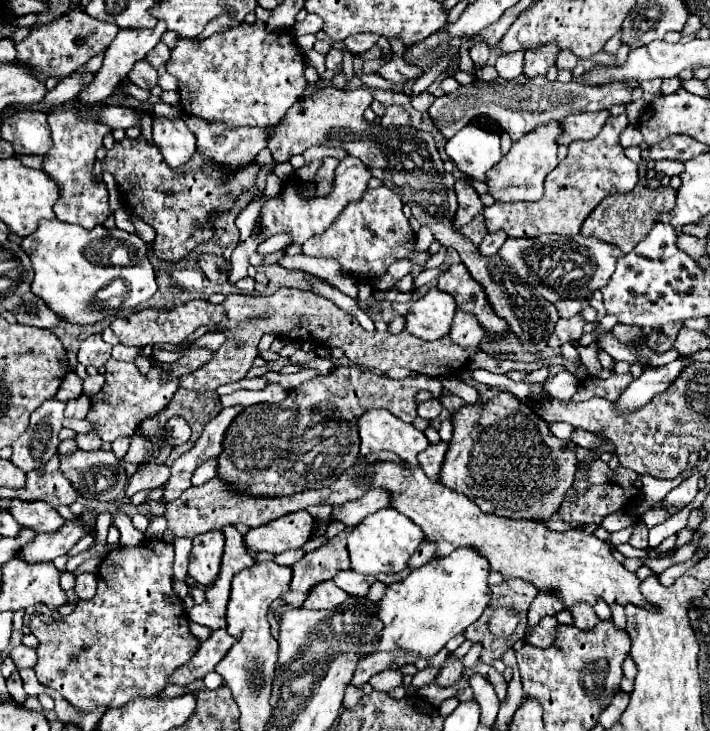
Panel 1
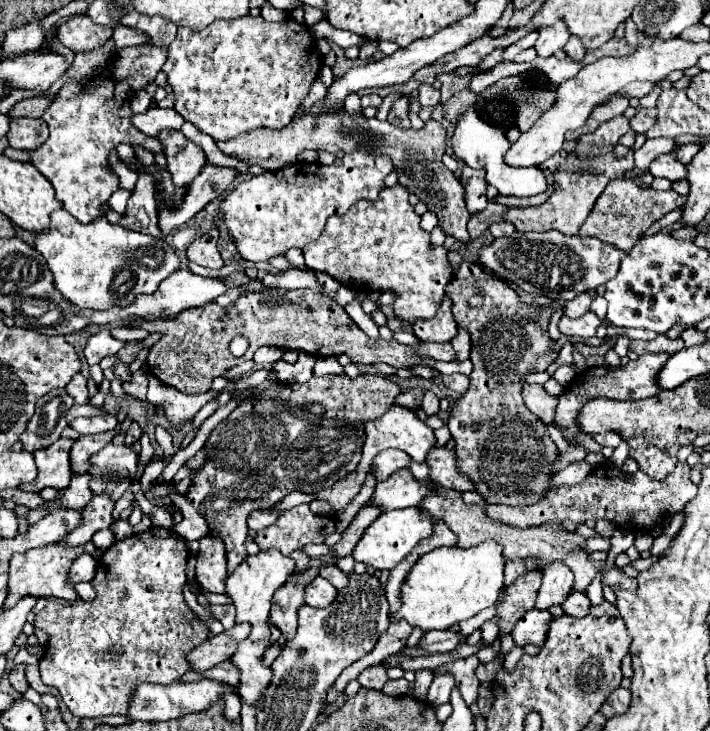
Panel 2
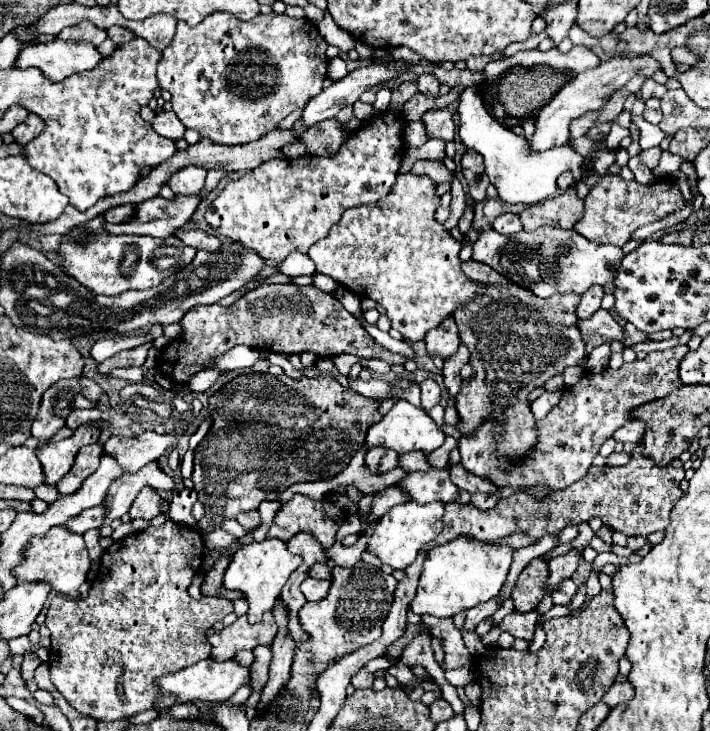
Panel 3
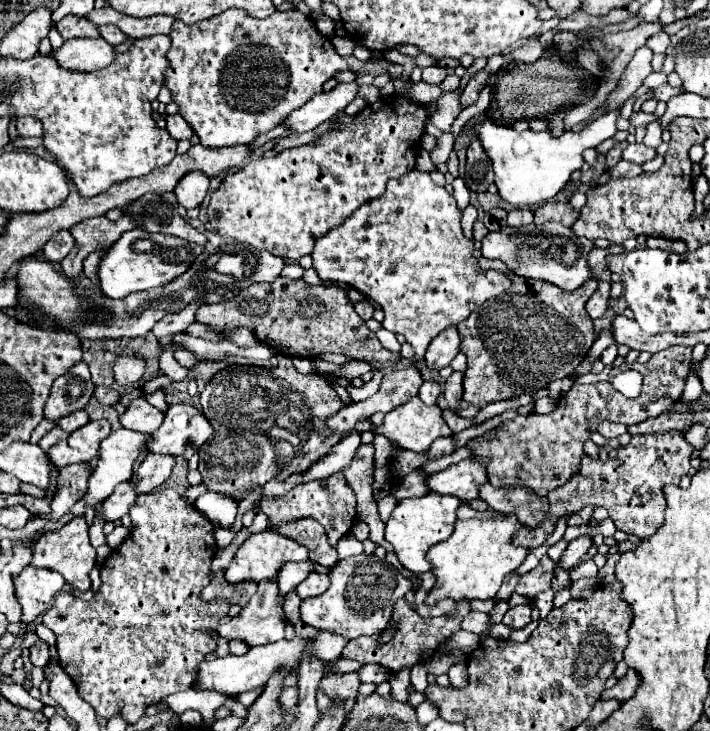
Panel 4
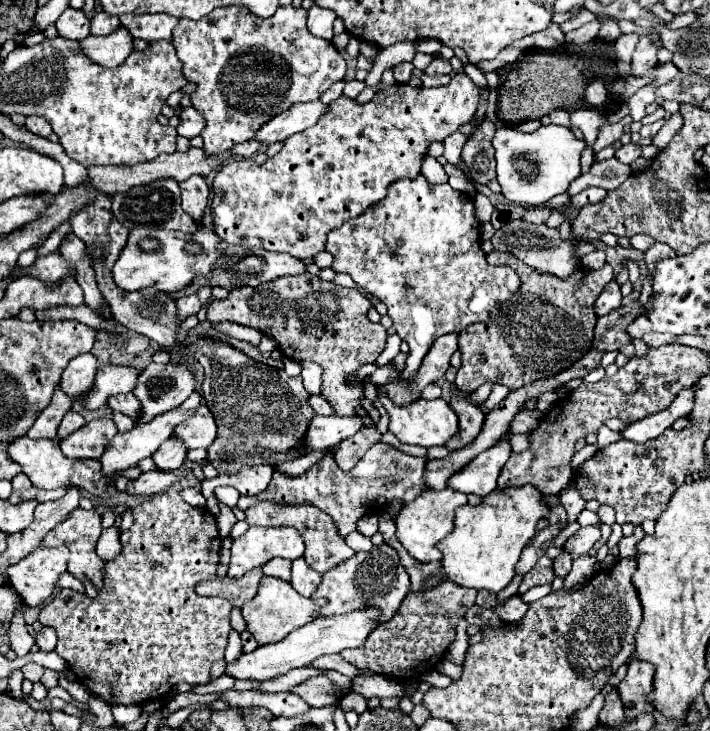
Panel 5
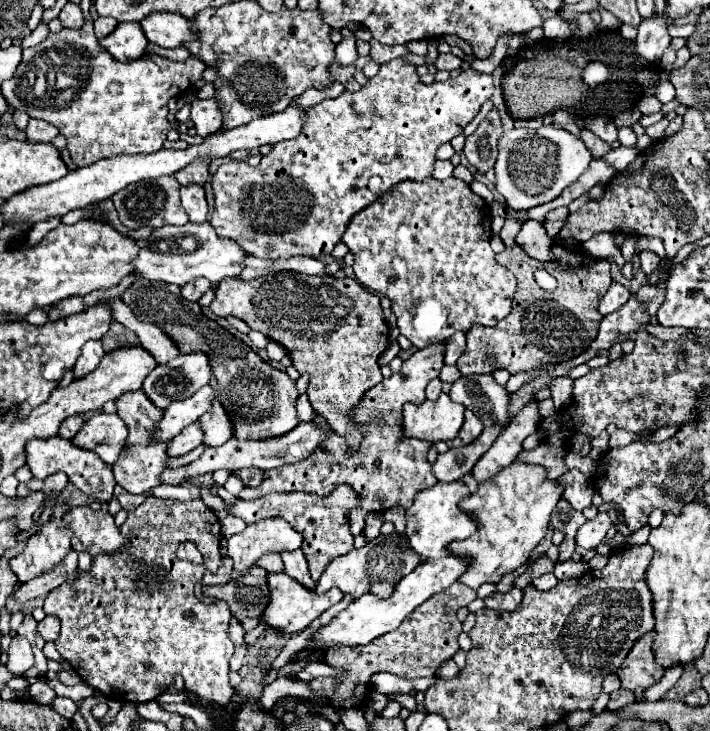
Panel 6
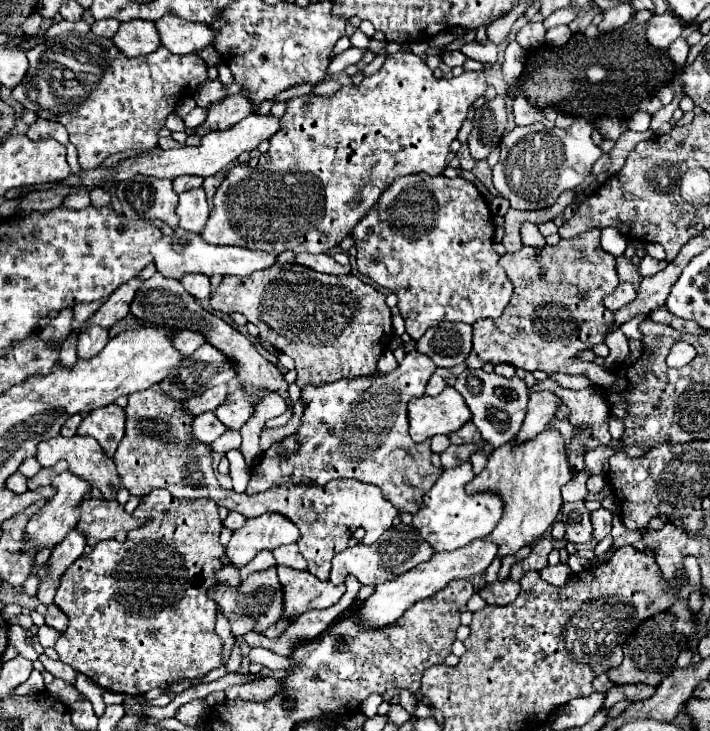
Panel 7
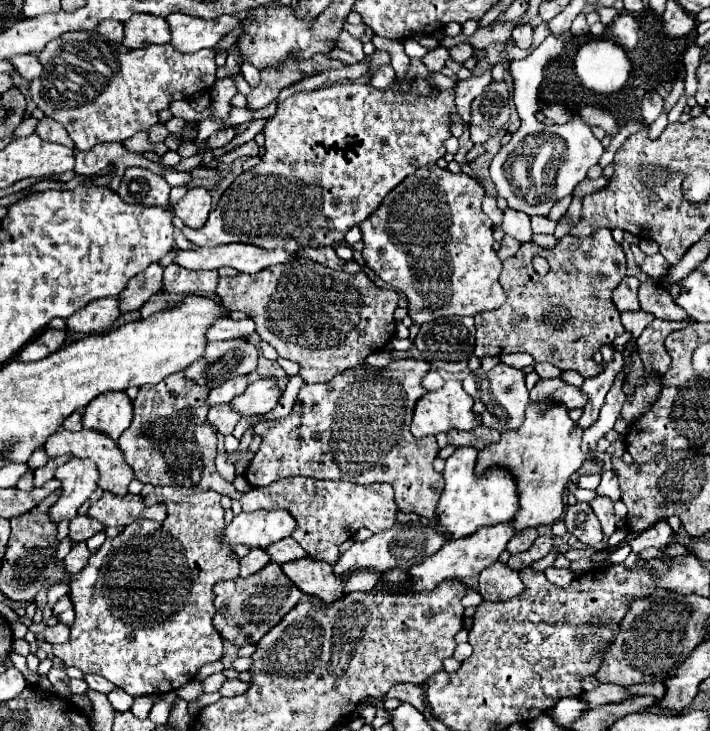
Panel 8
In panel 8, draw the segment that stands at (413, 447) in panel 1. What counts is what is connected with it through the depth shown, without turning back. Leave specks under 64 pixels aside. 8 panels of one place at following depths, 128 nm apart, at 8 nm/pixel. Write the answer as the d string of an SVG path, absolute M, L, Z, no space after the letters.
M448 380L444 388L426 392L416 402L410 432L416 438L424 438L452 428L472 430L476 426L478 420L472 412L472 398L464 392L458 380Z

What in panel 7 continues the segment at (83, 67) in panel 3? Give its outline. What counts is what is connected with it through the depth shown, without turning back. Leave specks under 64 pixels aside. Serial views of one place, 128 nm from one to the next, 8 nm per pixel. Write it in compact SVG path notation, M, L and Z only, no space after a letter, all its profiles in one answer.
M132 20L132 22L120 24L112 42L120 52L124 52L124 56L132 58L132 56L154 52L160 46L160 36L156 32L154 22Z

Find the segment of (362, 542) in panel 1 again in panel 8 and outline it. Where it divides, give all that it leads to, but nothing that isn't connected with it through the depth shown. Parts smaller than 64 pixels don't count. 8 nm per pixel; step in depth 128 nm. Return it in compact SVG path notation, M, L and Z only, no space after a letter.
M472 447L456 448L456 452L446 460L446 466L444 466L444 490L440 494L440 500L438 500L438 506L436 506L436 524L434 524L434 530L440 532L440 534L448 534L450 540L458 540L458 538L464 538L464 536L472 536L474 532L478 532L480 528L486 528L486 526L496 526L496 524L502 524L502 522L510 522L514 518L514 514L518 512L518 496L516 496L516 482L512 478L512 474L504 468L490 468L484 476L476 478L474 476L474 468L476 466L478 457L478 451Z

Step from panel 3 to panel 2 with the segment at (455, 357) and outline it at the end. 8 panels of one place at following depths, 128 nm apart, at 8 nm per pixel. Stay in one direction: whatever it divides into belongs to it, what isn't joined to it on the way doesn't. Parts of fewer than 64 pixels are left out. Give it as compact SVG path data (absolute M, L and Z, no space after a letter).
M458 328L458 334L452 338L452 346L456 350L456 360L458 362L470 358L470 336L468 336L468 330Z

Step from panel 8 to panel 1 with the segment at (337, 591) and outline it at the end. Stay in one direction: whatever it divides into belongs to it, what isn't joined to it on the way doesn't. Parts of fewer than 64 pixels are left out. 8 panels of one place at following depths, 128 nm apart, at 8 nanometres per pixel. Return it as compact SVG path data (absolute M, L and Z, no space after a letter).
M224 628L214 630L210 634L210 638L200 644L200 650L172 674L172 680L168 684L188 686L190 682L204 678L226 656L226 652L230 650L230 646L234 642L236 642L236 638L232 638Z

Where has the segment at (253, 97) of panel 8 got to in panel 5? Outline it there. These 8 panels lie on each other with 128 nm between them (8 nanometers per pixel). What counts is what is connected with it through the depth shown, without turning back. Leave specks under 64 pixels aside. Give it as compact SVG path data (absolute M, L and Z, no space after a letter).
M192 106L180 110L178 118L180 118L180 124L178 124L178 128L176 128L178 136L194 138L194 136L198 136L198 134L204 130L204 118L202 118L202 114L196 112Z

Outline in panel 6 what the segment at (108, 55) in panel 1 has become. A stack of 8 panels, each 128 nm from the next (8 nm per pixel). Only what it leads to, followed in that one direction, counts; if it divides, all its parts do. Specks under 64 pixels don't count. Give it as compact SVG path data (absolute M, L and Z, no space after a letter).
M96 18L94 20L94 32L96 32L98 38L108 36L116 26L118 26L118 22L112 20L112 18Z

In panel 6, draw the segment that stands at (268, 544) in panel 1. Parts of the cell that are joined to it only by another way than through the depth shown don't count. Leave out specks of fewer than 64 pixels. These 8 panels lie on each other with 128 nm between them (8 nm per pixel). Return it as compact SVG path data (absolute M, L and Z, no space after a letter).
M444 342L432 344L424 350L414 352L402 364L402 370L398 374L392 374L364 394L360 408L356 408L354 412L358 424L364 426L364 440L356 454L350 456L344 448L344 438L332 430L328 440L324 440L324 444L320 444L320 448L316 448L316 452L312 452L308 460L302 460L300 464L284 464L280 468L264 472L262 484L258 488L244 488L238 498L252 500L272 492L310 492L328 496L336 486L348 484L360 496L360 504L352 512L348 512L348 524L353 536L363 532L368 512L384 512L392 506L408 508L420 490L434 486L438 480L432 476L432 466L426 460L430 444L422 440L410 440L400 430L402 406L406 402L424 402L424 388L432 378L438 378L442 366Z

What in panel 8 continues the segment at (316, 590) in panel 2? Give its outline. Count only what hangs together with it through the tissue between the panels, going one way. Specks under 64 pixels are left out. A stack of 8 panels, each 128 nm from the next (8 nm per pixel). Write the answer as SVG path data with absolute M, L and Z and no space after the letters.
M284 538L284 540L268 546L266 550L272 556L272 562L276 562L276 564L286 564L286 562L300 560L306 556L304 548L294 538Z

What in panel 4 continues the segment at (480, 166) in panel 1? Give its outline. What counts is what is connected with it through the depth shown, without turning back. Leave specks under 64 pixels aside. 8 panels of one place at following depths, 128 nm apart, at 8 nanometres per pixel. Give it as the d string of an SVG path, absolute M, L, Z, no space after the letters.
M620 110L600 116L590 122L582 132L564 132L560 138L552 138L548 130L544 132L516 132L508 126L498 126L490 120L484 120L476 126L476 138L480 140L484 152L492 160L494 168L494 184L498 186L498 194L502 200L514 206L540 206L554 198L570 180L574 170L580 170L584 160L582 152L586 148L596 148L600 142L612 138L616 134L616 118Z

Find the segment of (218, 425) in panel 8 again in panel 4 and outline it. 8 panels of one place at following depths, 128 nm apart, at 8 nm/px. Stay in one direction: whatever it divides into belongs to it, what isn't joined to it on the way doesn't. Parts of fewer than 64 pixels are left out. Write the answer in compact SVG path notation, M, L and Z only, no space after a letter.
M150 452L130 478L132 484L136 484L136 494L150 494L154 488L164 484L172 472L172 466L174 466L172 456Z

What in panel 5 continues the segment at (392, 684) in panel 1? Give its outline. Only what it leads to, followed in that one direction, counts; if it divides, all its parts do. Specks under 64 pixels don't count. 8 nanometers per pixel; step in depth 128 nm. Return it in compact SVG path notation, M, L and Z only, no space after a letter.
M316 676L306 680L300 686L292 688L294 694L298 694L306 704L314 706L314 708L322 708L322 706L330 706L336 704L346 692L340 690L328 676Z

